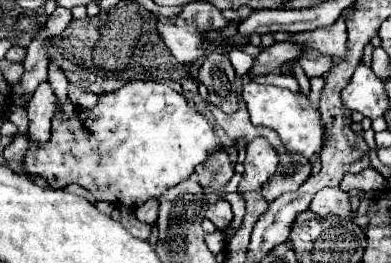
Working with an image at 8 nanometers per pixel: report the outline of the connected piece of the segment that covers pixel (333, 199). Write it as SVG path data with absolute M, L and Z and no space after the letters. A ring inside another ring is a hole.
M339 186L337 188L325 188L321 192L315 194L315 198L311 200L309 210L313 210L319 216L341 216L341 218L355 218L357 214L351 208L351 196L347 192L343 192Z

